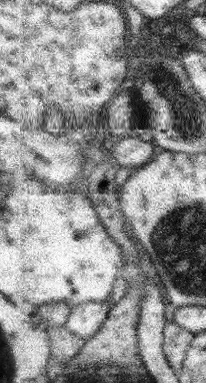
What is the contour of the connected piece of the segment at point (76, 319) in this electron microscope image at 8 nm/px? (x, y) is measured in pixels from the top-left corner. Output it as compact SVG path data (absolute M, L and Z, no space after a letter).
M109 302L77 304L72 308L65 326L70 332L88 340L103 327L111 307Z

